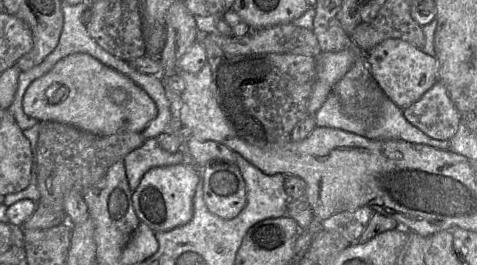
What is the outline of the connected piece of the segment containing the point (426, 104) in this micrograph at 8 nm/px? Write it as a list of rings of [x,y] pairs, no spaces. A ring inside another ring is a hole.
[[[437,81],[418,101],[403,110],[404,117],[430,138],[449,141],[459,129],[461,115],[452,102],[447,89]]]

